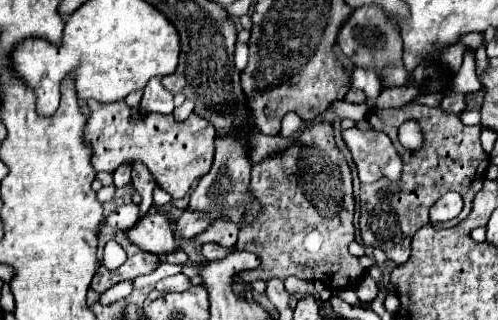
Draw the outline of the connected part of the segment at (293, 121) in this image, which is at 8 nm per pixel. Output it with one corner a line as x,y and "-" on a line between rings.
289,112
282,119
280,135
283,137
290,137
299,131
302,124
303,120
296,113

